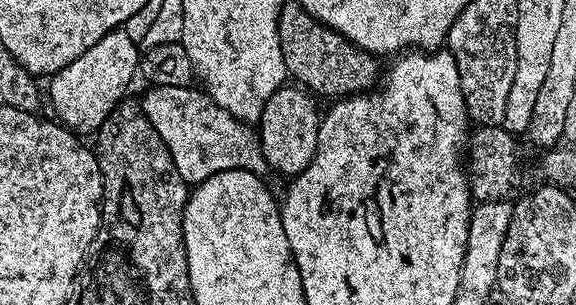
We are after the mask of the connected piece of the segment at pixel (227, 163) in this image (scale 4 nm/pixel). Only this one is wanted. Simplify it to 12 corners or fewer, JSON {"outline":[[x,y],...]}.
{"outline":[[205,90],[140,99],[187,185],[261,172],[259,136]]}

